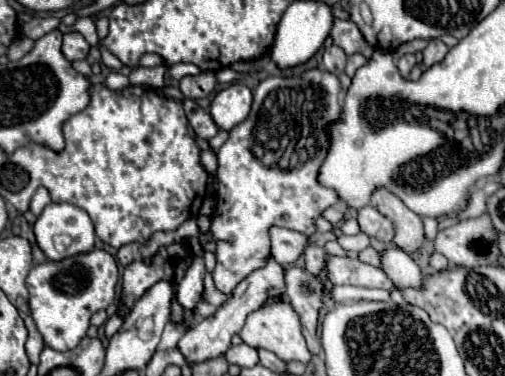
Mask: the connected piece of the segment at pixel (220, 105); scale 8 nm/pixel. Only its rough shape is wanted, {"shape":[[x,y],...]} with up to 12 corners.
{"shape":[[231,84],[215,94],[209,114],[229,132],[249,116],[253,94]]}

